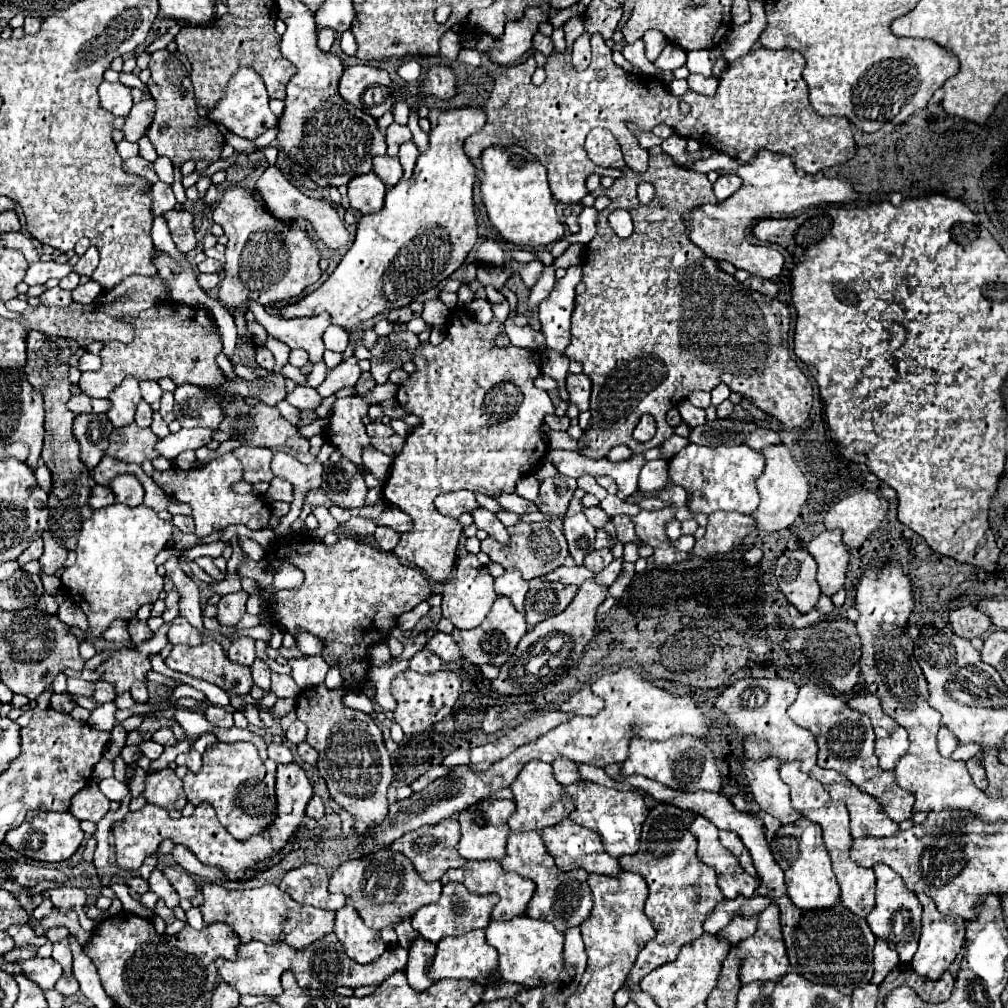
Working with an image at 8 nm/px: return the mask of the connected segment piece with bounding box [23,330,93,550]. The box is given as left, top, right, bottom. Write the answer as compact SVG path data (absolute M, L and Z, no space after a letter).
M37 330L27 332L27 364L25 364L25 374L31 386L41 390L43 402L45 402L45 440L43 440L43 460L45 466L53 474L53 490L49 494L49 532L53 534L53 540L59 542L65 550L75 550L79 532L81 532L81 522L93 514L89 508L89 494L93 488L93 480L89 470L83 466L79 460L79 444L71 434L75 414L67 410L67 400L71 398L71 382L67 380L69 372L69 358L71 350L67 346L65 338L53 338L45 336Z

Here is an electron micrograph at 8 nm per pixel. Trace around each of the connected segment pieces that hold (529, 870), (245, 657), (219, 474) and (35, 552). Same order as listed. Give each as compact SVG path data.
M511 832L507 838L507 856L501 860L501 866L507 872L517 872L523 878L531 878L537 884L535 894L527 906L529 918L547 920L563 934L565 930L579 926L585 918L589 918L593 906L591 906L591 888L587 884L587 872L585 870L561 872L555 866L553 858L547 854L539 832Z
M241 636L241 638L233 640L227 656L229 656L229 660L235 662L235 664L251 666L253 660L257 658L257 654L255 654L255 640L253 640L253 638L247 638L247 636Z
M227 452L221 458L211 460L207 466L195 470L181 470L181 468L169 468L165 472L153 470L151 478L165 494L171 494L173 500L187 502L193 508L195 534L199 538L209 536L211 532L219 530L219 526L229 526L229 524L243 524L249 528L269 528L271 508L267 506L267 502L261 496L237 494L231 488L235 482L243 480L241 460L235 458L233 452Z
M39 538L39 540L33 540L33 542L29 544L29 548L17 558L17 564L23 568L23 566L25 566L27 562L31 562L31 560L39 560L41 554L43 554L43 540Z

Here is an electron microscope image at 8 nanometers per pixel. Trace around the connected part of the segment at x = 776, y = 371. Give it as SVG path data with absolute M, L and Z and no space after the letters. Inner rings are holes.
M659 154L659 156L649 156L649 170L645 174L635 174L631 170L625 170L625 176L615 180L611 188L605 190L605 196L611 200L609 206L605 210L599 212L599 218L597 218L597 236L585 246L585 262L583 262L583 282L587 286L587 290L575 298L575 310L573 310L573 316L571 316L571 344L567 346L565 350L565 356L569 360L577 360L583 364L583 374L587 374L593 382L593 392L591 392L591 428L583 430L583 436L579 438L579 448L581 448L581 454L587 456L587 458L607 458L609 450L613 446L619 446L619 444L625 444L625 446L631 446L631 450L635 454L647 450L647 448L657 448L663 440L667 440L669 436L673 436L673 428L665 424L665 414L675 408L681 400L687 398L689 392L693 390L705 390L705 392L711 392L717 384L727 384L731 392L737 392L741 394L745 400L753 402L759 410L767 412L769 416L777 418L781 424L785 426L801 426L807 418L809 418L809 410L811 410L811 382L807 380L807 376L797 368L797 364L791 360L789 356L789 308L779 302L777 298L767 298L755 290L751 290L749 286L737 282L733 276L725 274L715 260L707 258L689 238L687 238L687 232L685 232L685 224L683 224L683 214L687 210L691 210L693 206L701 206L701 204L717 204L717 198L713 194L713 186L711 182L707 180L705 174L697 174L693 170L687 170L679 164L675 164L667 154ZM641 182L651 182L655 186L655 200L653 204L649 206L641 206L639 200L637 200L637 186ZM617 208L623 208L631 214L633 218L633 224L635 224L635 230L629 238L619 238L609 222L607 222L607 216L617 210ZM643 414L651 414L655 418L655 424L657 424L657 434L649 440L649 442L635 442L633 440L633 430L635 426L639 424L641 416Z

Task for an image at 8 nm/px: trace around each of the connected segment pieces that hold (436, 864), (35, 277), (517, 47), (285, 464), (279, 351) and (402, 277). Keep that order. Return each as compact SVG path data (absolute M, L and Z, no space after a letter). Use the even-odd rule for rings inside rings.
M449 818L449 820L445 820L445 822L437 822L437 824L433 824L433 826L421 826L421 828L415 830L415 832L403 834L401 838L397 838L397 842L393 842L391 850L405 854L405 856L413 862L415 870L421 874L421 878L423 878L425 882L435 882L435 880L439 880L447 870L465 864L465 858L461 858L459 852L457 852L457 842L459 842L459 840L461 840L459 822L457 822L455 818Z
M35 262L27 268L25 274L25 284L35 286L35 284L45 284L51 278L65 278L73 272L71 264L57 264L57 262Z
M549 4L527 8L521 20L507 22L503 36L493 40L493 48L489 50L491 62L497 62L501 66L515 64L531 48L531 40L537 34L539 24L547 20L547 10Z
M277 452L273 462L271 462L271 470L273 470L275 477L285 478L293 486L294 492L294 499L290 504L289 513L280 519L278 526L274 530L277 539L291 533L292 523L300 516L305 494L309 490L315 490L315 488L321 486L321 482L323 482L323 478L321 478L323 466L321 466L321 462L301 464L293 456Z
M267 336L265 346L267 346L267 348L271 350L271 354L275 356L275 372L281 372L281 368L287 364L287 358L289 358L291 348L285 346L283 342L277 342L277 338L273 338L273 336Z
M461 108L451 112L431 110L429 122L431 144L429 150L417 158L413 178L409 182L399 182L395 188L387 190L385 204L379 212L361 216L355 242L339 262L335 272L315 292L307 294L295 304L281 308L283 318L307 318L327 312L335 326L341 326L347 332L355 332L361 322L385 314L393 308L411 304L415 296L437 286L463 266L467 254L477 242L477 220L473 212L475 166L463 152L463 142L467 136L479 132L485 126L485 112L481 108Z

